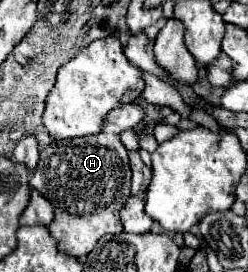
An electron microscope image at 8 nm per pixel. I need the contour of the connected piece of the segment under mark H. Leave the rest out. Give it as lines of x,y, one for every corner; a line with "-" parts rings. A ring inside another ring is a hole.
134,102
120,106
120,108
114,108
104,118
104,126
98,134
90,134
90,136
82,136
82,138
70,138
70,140
56,140
40,152
40,162
34,170
30,186
36,188
42,196
46,196
52,202
54,220
48,226
48,230
58,240
62,250
66,250
66,254
86,256
96,246
100,236
122,232
120,208
124,206
126,198
130,196
130,176
132,174
130,174
130,162
128,162
126,148
120,142
120,132
126,130
126,128
134,128
136,118
138,118
138,122
142,122
142,116
144,116
142,108

